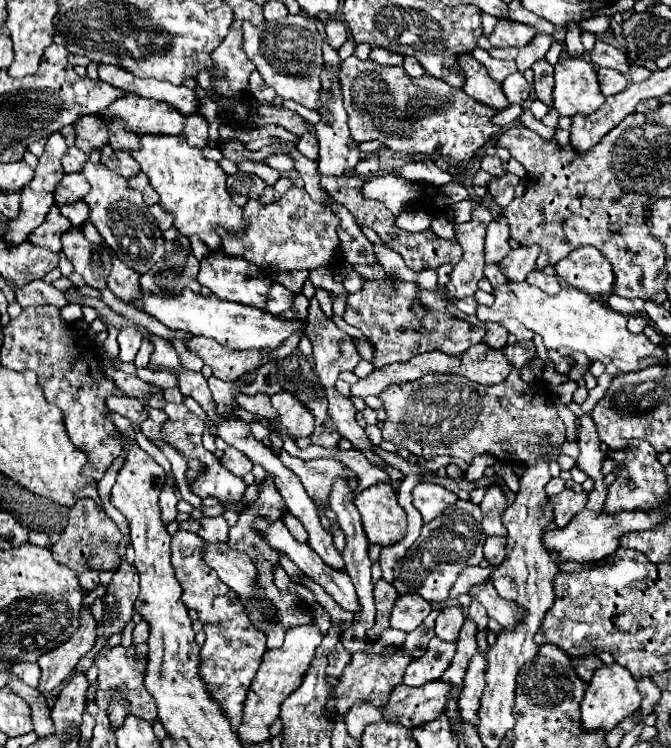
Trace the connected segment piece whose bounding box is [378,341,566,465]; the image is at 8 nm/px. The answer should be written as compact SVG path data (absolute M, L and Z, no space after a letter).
M516 341L512 345L504 345L502 353L506 355L506 359L512 363L514 369L510 371L506 381L498 385L490 387L478 385L462 375L426 375L418 381L388 385L378 395L384 401L384 409L388 413L388 419L382 427L384 441L392 441L394 445L406 447L410 453L424 459L450 455L470 463L476 453L490 453L496 459L524 465L536 463L536 459L540 457L540 443L544 443L544 439L548 439L548 443L562 445L566 441L566 427L550 401L552 399L550 387L546 383L528 383L520 377L522 367L536 357L534 341Z

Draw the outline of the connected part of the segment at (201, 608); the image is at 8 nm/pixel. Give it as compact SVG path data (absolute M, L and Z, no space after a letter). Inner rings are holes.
M176 531L172 535L172 567L176 571L176 579L182 585L182 603L188 609L198 613L198 619L204 623L206 643L200 651L200 677L208 683L212 697L218 699L228 715L232 729L236 731L242 721L242 707L246 701L248 687L262 663L262 655L266 653L266 635L258 631L250 619L240 599L230 587L220 583L216 571L202 561L202 545L204 541L196 533Z

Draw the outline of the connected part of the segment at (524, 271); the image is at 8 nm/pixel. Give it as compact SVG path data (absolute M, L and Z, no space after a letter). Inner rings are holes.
M538 245L532 247L518 247L510 251L502 261L500 269L510 281L524 281L530 271L536 269L536 259L538 259Z

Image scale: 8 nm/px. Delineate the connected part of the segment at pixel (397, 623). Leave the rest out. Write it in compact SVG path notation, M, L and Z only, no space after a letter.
M414 593L400 595L396 599L396 605L390 617L390 627L406 633L414 631L430 611L432 611L432 605L426 599L420 599L420 595L414 595Z

